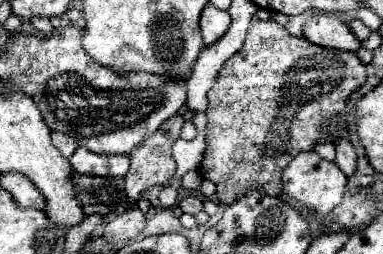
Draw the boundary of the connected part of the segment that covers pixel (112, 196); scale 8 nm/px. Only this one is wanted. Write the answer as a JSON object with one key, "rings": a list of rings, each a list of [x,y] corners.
{"rings":[[[72,173],[72,179],[86,215],[120,213],[128,205],[122,177],[90,177]]]}

